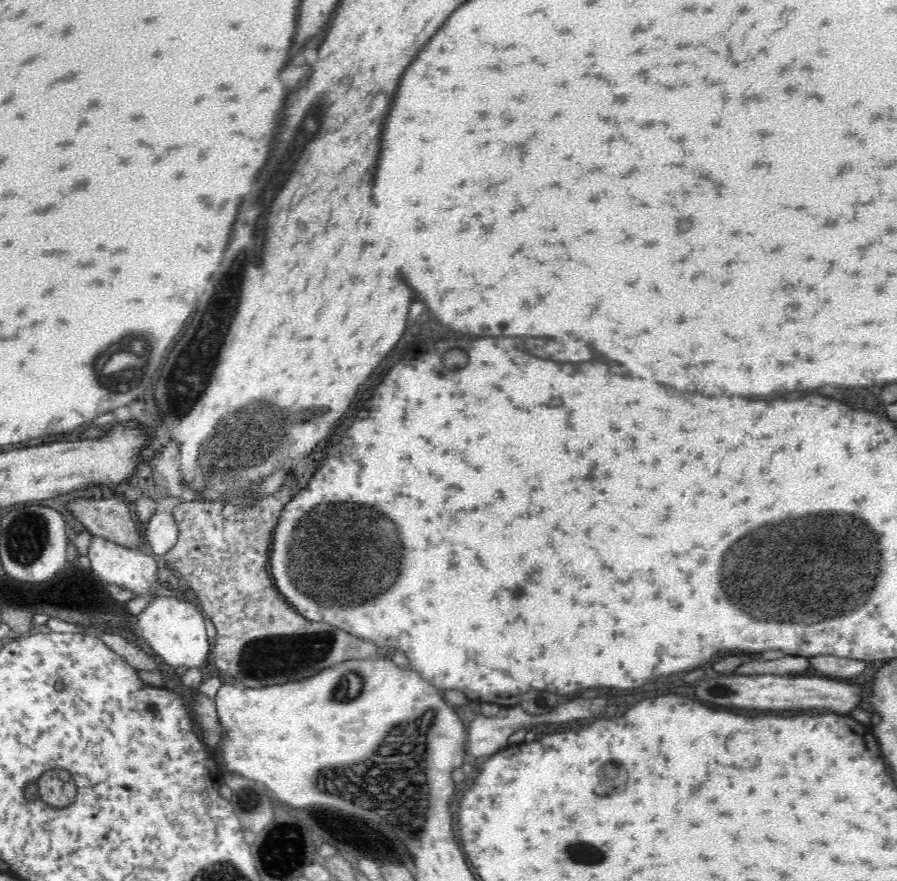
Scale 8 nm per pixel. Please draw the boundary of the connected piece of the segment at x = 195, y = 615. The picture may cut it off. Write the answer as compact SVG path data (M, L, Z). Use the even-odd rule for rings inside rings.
M158 596L152 599L137 616L137 632L148 640L154 652L165 664L178 667L200 668L205 665L211 649L211 641L206 636L205 616L189 601L174 596Z

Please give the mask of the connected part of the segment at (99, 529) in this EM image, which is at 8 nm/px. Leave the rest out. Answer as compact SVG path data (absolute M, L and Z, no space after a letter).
M124 497L102 499L70 499L67 510L82 522L92 536L99 536L125 547L139 549L146 541L139 533L140 526L132 520L129 502Z

